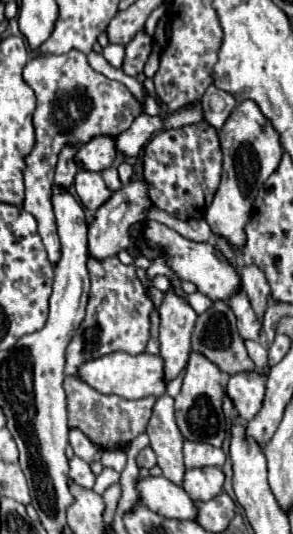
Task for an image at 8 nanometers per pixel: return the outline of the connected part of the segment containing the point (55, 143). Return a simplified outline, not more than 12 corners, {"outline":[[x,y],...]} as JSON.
{"outline":[[85,53],[31,59],[35,147],[23,209],[49,261],[53,173],[61,147],[117,137],[143,107]]}

